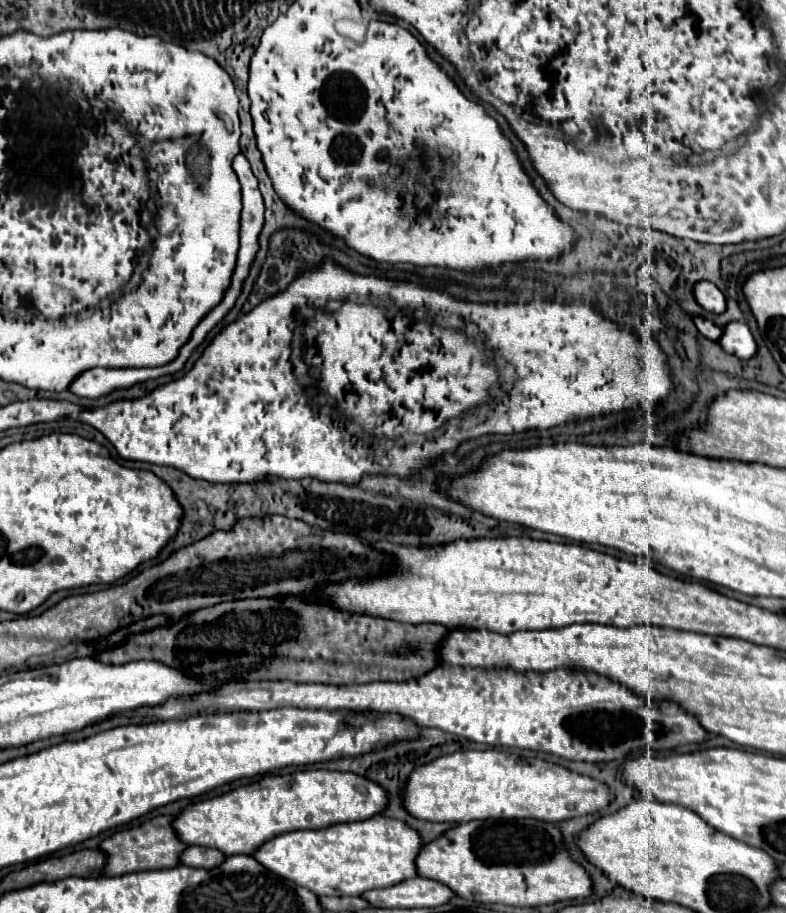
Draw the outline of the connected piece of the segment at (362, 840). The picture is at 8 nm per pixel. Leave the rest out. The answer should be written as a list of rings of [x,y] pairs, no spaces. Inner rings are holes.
[[[381,815],[355,823],[337,823],[315,831],[291,831],[277,835],[251,853],[265,869],[287,877],[315,895],[361,895],[369,889],[397,885],[415,877],[415,857],[423,847],[421,835],[409,825]]]

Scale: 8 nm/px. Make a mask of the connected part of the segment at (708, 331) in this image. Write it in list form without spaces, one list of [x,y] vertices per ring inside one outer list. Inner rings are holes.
[[[695,317],[695,325],[699,329],[699,333],[711,341],[719,341],[719,337],[723,335],[723,329],[719,325],[715,325],[713,321],[709,319],[703,319],[703,317]]]

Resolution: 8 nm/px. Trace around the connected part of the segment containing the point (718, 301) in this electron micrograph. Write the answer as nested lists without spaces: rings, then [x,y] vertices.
[[[701,281],[695,285],[695,299],[709,313],[723,313],[727,309],[727,301],[723,293],[717,289],[717,285],[709,281]]]

